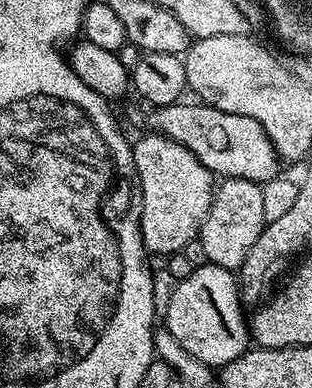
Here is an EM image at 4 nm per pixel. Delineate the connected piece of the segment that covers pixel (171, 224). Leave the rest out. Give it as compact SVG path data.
M160 133L146 134L141 136L139 140L134 140L131 148L137 177L141 185L139 228L143 234L143 243L152 256L170 257L182 252L183 247L189 245L189 241L199 237L199 230L211 208L211 196L215 193L217 183L211 171L205 169L205 165L201 165L201 161L197 161L197 157L193 157L193 153L189 153L189 149L185 149L185 145L181 145L169 136Z

